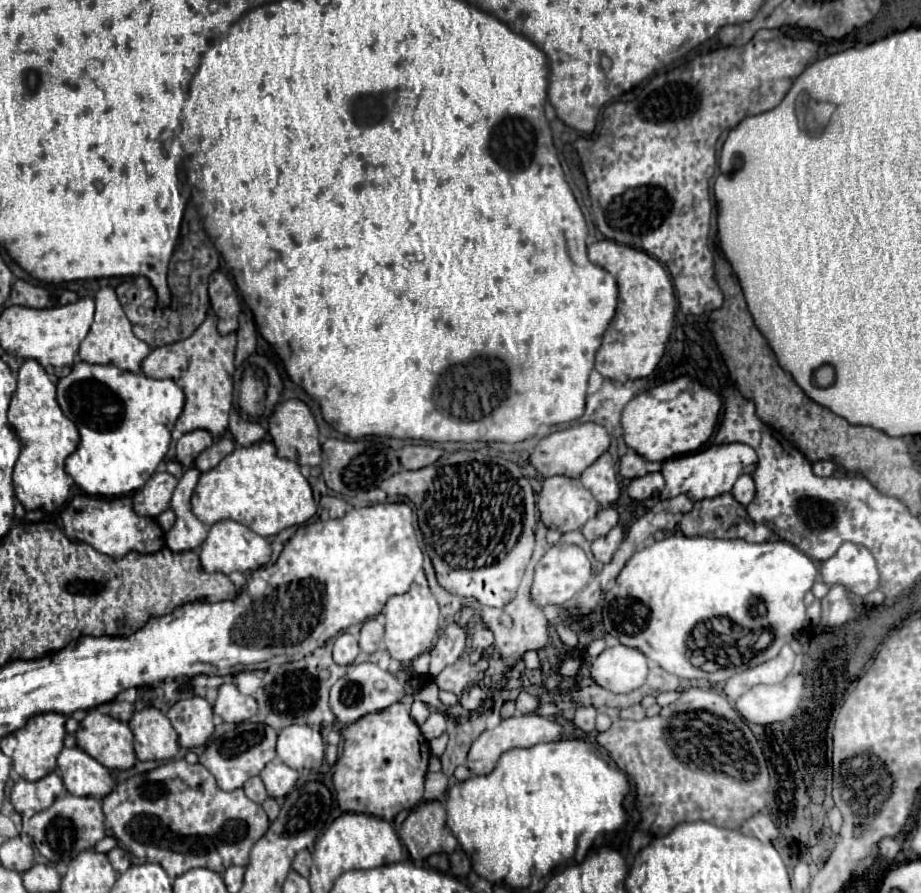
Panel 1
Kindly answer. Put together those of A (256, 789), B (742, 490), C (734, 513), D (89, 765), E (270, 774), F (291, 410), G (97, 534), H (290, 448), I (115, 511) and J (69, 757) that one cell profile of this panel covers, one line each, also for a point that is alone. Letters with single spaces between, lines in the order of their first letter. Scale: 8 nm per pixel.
A
B
C
D J
E
F H
G I

